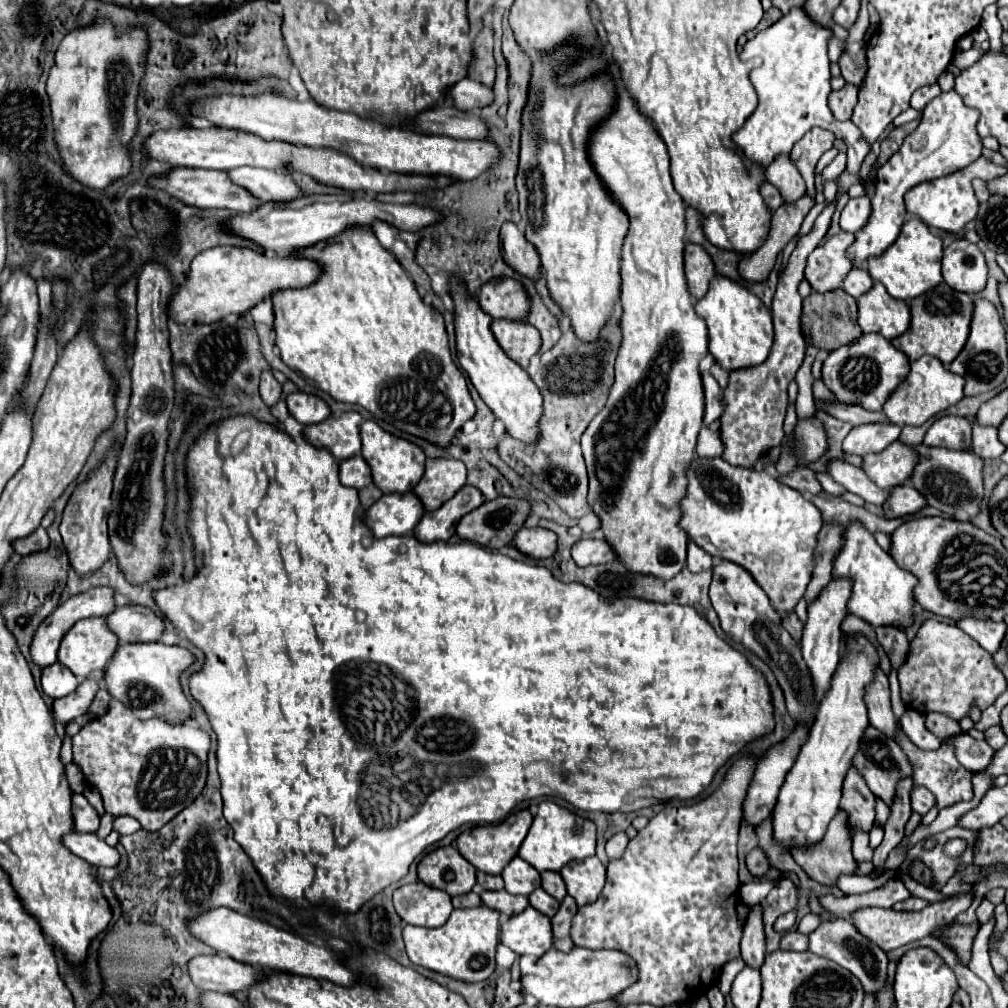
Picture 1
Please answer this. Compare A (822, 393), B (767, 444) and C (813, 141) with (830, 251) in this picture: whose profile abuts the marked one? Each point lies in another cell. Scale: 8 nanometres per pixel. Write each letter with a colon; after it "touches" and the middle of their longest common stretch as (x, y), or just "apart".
A: apart
B: touches (808, 256)
C: apart

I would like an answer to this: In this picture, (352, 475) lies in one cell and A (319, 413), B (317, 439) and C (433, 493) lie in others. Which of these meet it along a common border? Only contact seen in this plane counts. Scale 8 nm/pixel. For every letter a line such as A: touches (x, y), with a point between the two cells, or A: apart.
A: apart
B: touches (350, 456)
C: apart

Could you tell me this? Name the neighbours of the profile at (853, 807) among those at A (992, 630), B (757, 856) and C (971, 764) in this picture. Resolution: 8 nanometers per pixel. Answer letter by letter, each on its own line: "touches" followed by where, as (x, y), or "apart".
A: apart
B: apart
C: apart

